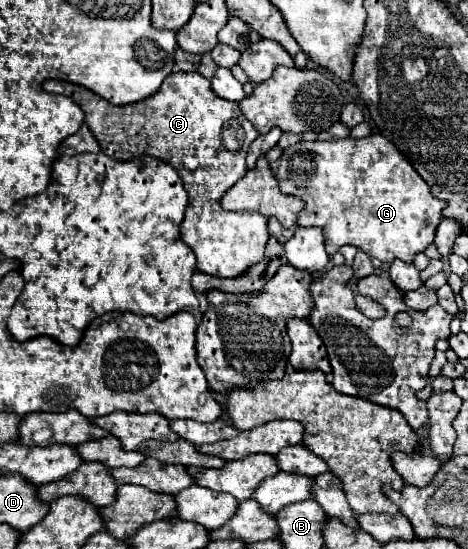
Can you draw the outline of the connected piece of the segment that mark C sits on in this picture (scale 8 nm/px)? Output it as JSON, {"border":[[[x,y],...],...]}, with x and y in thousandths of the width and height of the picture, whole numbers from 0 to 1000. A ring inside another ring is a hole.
{"border":[[[410,129],[410,133],[363,133],[342,166],[333,166],[329,173],[312,177],[308,184],[295,188],[278,188],[278,191],[239,191],[235,184],[218,180],[214,173],[205,173],[201,166],[175,158],[175,155],[158,155],[132,144],[103,144],[94,148],[94,166],[103,169],[124,169],[124,173],[141,173],[150,177],[158,188],[171,191],[171,199],[184,209],[184,228],[197,235],[201,250],[209,253],[218,279],[226,279],[231,286],[244,290],[274,290],[274,286],[295,286],[295,282],[325,282],[325,286],[342,286],[346,293],[355,293],[359,301],[368,301],[372,308],[385,308],[385,322],[400,341],[404,370],[393,388],[393,403],[389,403],[389,439],[397,439],[410,457],[419,461],[419,490],[457,505],[509,505],[517,501],[538,479],[551,479],[564,468],[564,450],[568,439],[577,432],[573,424],[573,399],[556,395],[551,388],[530,388],[530,384],[479,384],[470,377],[470,362],[474,355],[504,337],[521,319],[526,319],[526,275],[534,268],[534,260],[551,250],[547,235],[534,228],[534,220],[517,209],[509,188],[483,184],[474,177],[466,177],[453,162],[449,162],[449,148],[440,140],[432,140],[427,133]],[[393,279],[406,279],[415,286],[423,286],[427,293],[425,304],[410,315],[397,311],[385,301],[385,286]]]}

